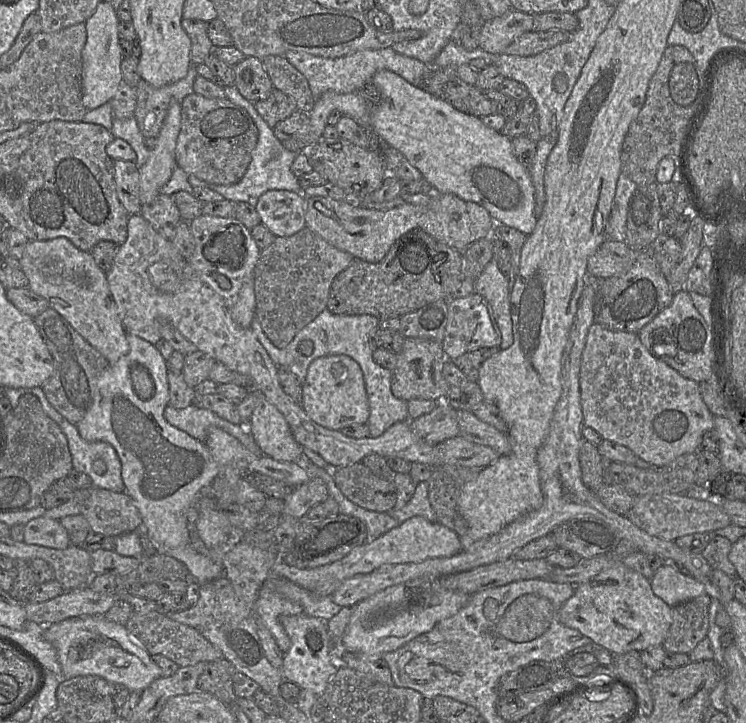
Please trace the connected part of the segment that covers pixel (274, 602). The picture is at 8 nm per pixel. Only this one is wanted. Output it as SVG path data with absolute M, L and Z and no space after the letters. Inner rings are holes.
M270 574L264 582L255 602L254 612L270 631L280 650L286 653L290 648L291 641L279 619L285 615L305 614L301 605L276 592L276 577L279 576Z

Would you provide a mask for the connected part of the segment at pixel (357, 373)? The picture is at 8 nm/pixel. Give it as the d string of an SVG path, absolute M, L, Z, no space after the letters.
M327 355L316 358L309 365L301 387L300 404L317 424L331 430L341 430L351 425L367 423L369 403L363 373L351 357Z

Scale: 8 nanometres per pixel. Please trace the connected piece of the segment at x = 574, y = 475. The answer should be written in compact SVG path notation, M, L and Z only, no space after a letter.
M588 272L586 273L586 280L578 301L577 312L575 315L574 323L571 327L569 338L563 353L562 372L561 372L562 388L563 388L562 394L555 407L554 414L550 423L549 433L546 437L546 440L544 441L544 443L542 444L537 453L537 464L539 467L540 485L544 496L544 501L542 506L539 509L530 512L524 515L523 517L515 520L514 522L508 524L498 533L483 540L477 541L471 544L470 546L467 546L466 548L462 549L461 552L452 557L431 558L420 563L384 565L372 571L371 573L357 575L347 580L344 580L330 596L331 600L335 604L339 605L340 607L353 607L362 600L390 586L405 584L411 581L418 581L418 580L440 579L442 577L446 577L449 575L466 572L482 565L487 565L507 560L510 557L512 557L513 554L518 549L522 548L526 544L538 538L541 538L542 536L550 534L553 531L553 529L558 525L560 525L561 523L582 516L592 516L600 520L603 520L609 526L611 526L611 528L616 532L617 536L620 539L620 542L628 542L635 547L636 551L639 551L645 555L654 554L661 557L665 562L675 564L680 569L684 570L686 573L695 578L697 581L702 583L706 588L706 593L711 598L720 600L719 589L713 581L713 576L712 576L713 569L700 553L696 554L684 551L679 546L677 546L673 541L666 541L657 538L655 536L649 535L644 530L634 525L626 516L620 515L608 509L598 498L595 491L592 491L589 488L587 488L582 482L579 451L581 443L584 440L581 433L584 423L583 423L583 412L581 407L581 397L580 397L579 373L580 373L581 357L583 349L585 347L587 333L590 326L593 323L595 323L595 303L597 301L597 293L599 290L601 280L603 279L598 279L596 277L589 275Z

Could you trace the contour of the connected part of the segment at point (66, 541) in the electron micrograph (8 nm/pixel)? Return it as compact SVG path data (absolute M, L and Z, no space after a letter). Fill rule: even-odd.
M46 516L32 519L24 525L24 542L53 549L66 549L71 545L70 533L61 522Z

